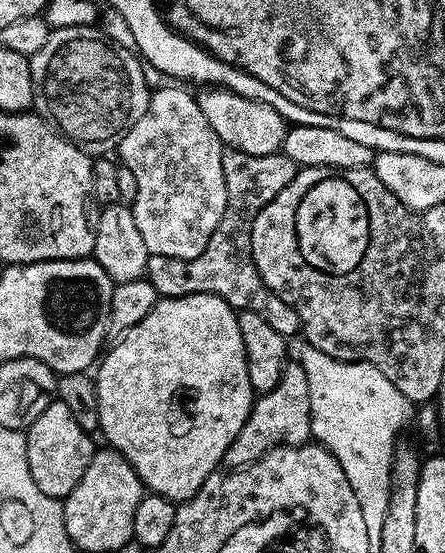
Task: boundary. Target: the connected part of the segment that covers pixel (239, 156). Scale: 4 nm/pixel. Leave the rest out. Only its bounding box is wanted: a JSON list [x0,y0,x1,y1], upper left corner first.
[144,148,302,340]

